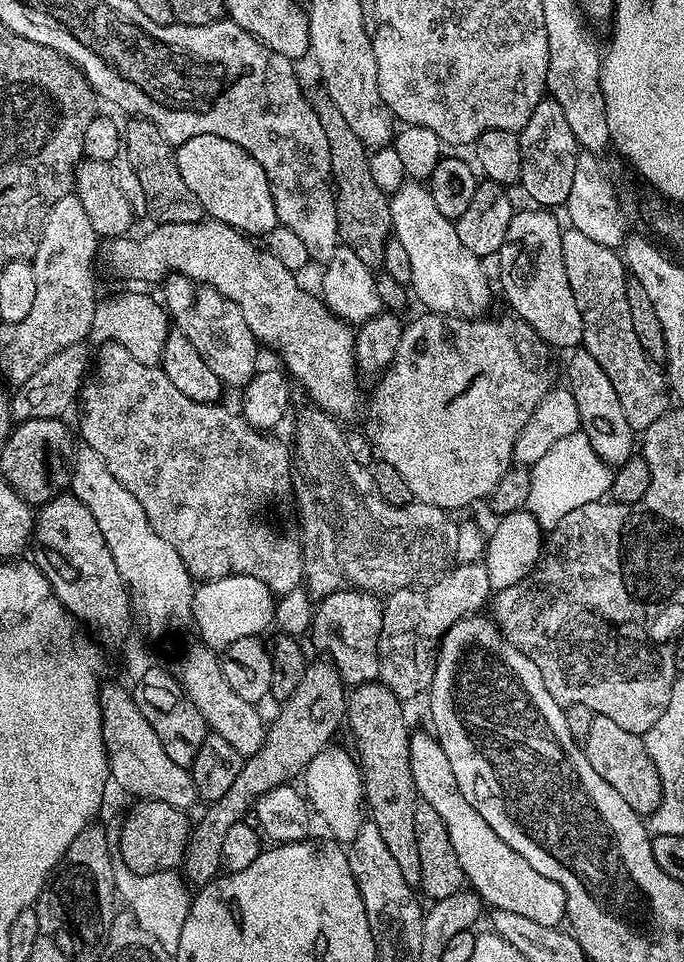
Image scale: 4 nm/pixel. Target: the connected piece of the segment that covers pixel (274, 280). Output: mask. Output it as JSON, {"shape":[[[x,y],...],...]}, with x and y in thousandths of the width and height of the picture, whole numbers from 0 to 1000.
{"shape":[[[294,231],[291,233],[235,233],[224,236],[224,241],[218,245],[211,245],[206,249],[192,249],[192,244],[183,243],[180,245],[168,246],[162,251],[164,254],[158,258],[158,274],[175,287],[189,287],[193,291],[230,291],[238,292],[247,285],[257,285],[268,287],[272,291],[279,291],[288,297],[303,297],[319,301],[319,306],[329,308],[336,314],[342,314],[348,318],[348,322],[354,326],[354,331],[360,331],[360,339],[365,339],[365,343],[376,351],[382,359],[386,358],[392,362],[399,362],[406,369],[415,373],[414,381],[418,384],[420,390],[439,395],[440,399],[456,411],[455,419],[461,423],[478,426],[487,433],[499,435],[497,432],[509,432],[520,424],[520,378],[523,379],[523,371],[520,369],[520,351],[516,342],[510,340],[504,334],[499,333],[496,328],[490,328],[480,317],[474,315],[466,307],[455,308],[447,300],[439,299],[434,284],[418,281],[418,277],[412,277],[412,272],[406,272],[406,268],[401,268],[401,264],[387,260],[385,257],[373,258],[370,251],[364,248],[358,242],[352,241],[349,237],[339,237],[333,233],[320,231]]]}

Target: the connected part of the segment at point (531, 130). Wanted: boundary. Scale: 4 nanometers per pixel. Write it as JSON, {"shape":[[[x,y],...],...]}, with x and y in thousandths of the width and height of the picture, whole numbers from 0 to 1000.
{"shape":[[[797,102],[781,110],[781,119],[775,119],[775,127],[762,133],[759,138],[760,155],[763,156],[763,181],[757,188],[759,194],[766,194],[766,200],[779,208],[779,213],[795,218],[813,218],[813,215],[829,213],[833,192],[839,190],[839,177],[845,173],[845,164],[851,160],[851,155],[835,138],[833,131],[827,127],[822,111],[806,102]]]}

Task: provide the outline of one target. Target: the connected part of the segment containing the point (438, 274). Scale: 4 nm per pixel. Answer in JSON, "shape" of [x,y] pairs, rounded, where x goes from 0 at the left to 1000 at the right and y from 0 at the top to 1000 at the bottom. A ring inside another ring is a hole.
{"shape":[[[592,190],[579,201],[572,201],[570,215],[573,241],[599,267],[601,302],[608,302],[627,325],[662,331],[706,330],[719,312],[719,299],[702,275],[703,267],[670,252],[665,232],[640,222],[640,214],[635,214],[635,206],[629,206],[618,190]]]}

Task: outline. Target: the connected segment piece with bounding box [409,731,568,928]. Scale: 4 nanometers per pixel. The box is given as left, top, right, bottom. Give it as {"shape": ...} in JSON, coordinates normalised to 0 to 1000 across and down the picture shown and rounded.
{"shape":[[[604,760],[598,771],[598,784],[613,831],[629,834],[640,842],[640,846],[646,846],[646,850],[655,859],[658,873],[664,875],[664,884],[670,887],[670,894],[675,896],[675,904],[683,918],[702,928],[703,935],[712,939],[715,936],[721,945],[732,944],[746,946],[746,950],[763,950],[763,954],[775,954],[775,958],[788,958],[789,962],[806,965],[820,964],[830,950],[830,935],[822,921],[816,921],[816,917],[810,917],[810,913],[798,913],[798,909],[789,909],[787,904],[781,904],[781,900],[775,900],[775,896],[769,896],[769,892],[763,892],[763,888],[747,883],[716,861],[711,850],[705,850],[702,841],[696,839],[694,835],[686,828],[678,827],[675,821],[670,821],[664,800],[658,800],[658,788],[652,788],[643,770],[637,768],[636,764],[630,760]]]}

